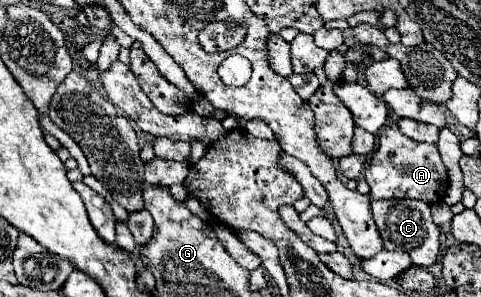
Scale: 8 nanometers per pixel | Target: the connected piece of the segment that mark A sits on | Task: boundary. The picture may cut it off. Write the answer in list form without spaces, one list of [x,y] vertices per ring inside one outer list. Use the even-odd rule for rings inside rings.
[[[386,124],[378,136],[378,150],[372,154],[364,178],[370,184],[370,196],[374,200],[390,198],[416,198],[434,204],[444,198],[448,188],[448,172],[442,164],[438,148],[434,144],[418,144],[404,136],[396,124]]]

